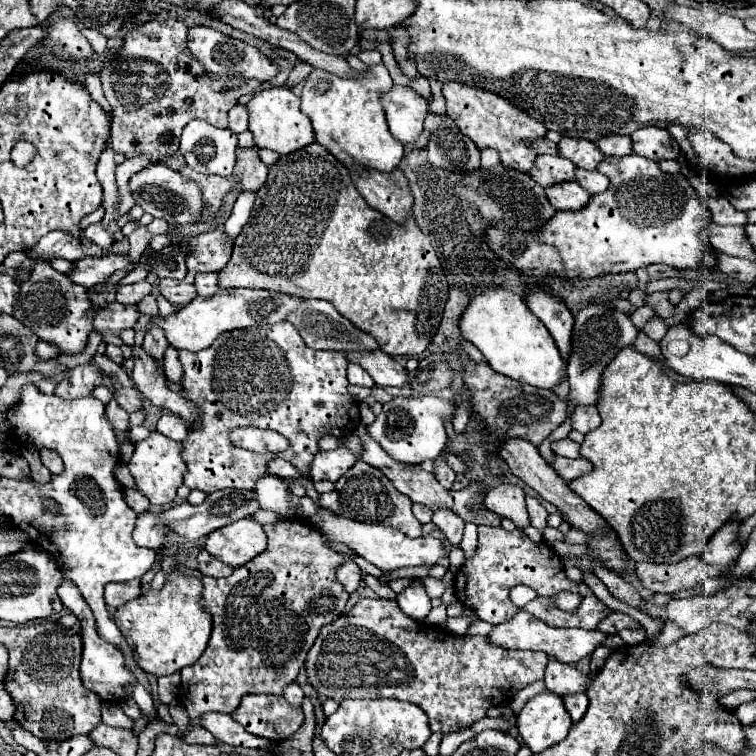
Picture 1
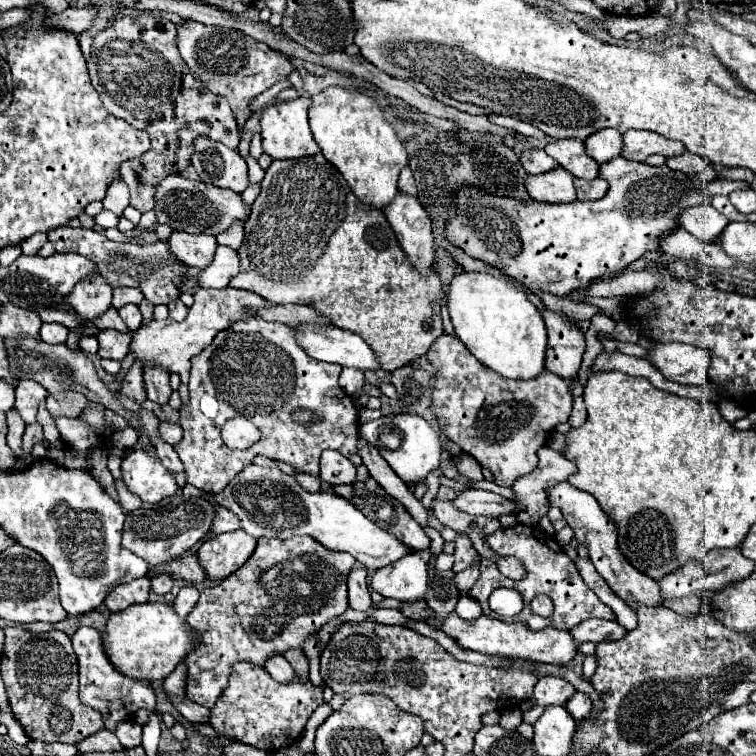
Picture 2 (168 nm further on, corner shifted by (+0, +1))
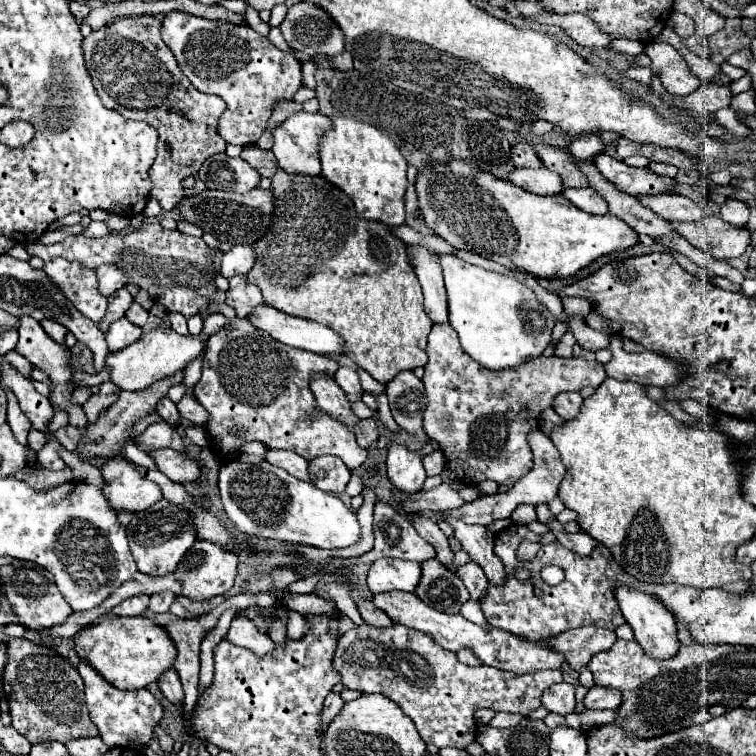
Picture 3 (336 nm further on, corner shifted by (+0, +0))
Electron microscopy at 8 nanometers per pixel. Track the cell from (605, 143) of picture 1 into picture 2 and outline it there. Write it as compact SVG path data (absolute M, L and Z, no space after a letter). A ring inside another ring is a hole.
M606 128L602 132L594 132L590 138L586 138L586 152L598 162L610 162L612 158L622 154L622 134L614 128Z

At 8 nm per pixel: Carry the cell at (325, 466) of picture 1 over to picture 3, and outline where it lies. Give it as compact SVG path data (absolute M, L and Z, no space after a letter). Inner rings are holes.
M324 455L308 461L310 483L326 493L342 493L350 481L350 469L342 463L340 457Z

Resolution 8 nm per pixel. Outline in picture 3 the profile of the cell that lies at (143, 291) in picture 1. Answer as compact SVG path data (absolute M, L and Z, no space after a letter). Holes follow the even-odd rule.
M118 289L118 293L114 293L114 295L108 299L108 311L106 311L106 317L98 323L100 329L106 331L114 321L122 319L124 313L126 313L126 309L130 307L132 301L134 301L134 299L132 299L132 295L130 295L126 289Z

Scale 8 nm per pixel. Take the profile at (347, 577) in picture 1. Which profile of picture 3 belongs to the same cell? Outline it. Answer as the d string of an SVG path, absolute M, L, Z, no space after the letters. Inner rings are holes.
M360 599L360 603L358 603L358 611L360 611L362 619L364 619L368 625L374 625L374 627L390 627L390 625L392 625L390 617L386 617L386 613L378 611L376 605L372 605L372 601Z

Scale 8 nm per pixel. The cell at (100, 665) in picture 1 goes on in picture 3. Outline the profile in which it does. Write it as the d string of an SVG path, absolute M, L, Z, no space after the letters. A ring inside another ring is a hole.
M80 661L78 673L86 685L86 705L90 711L90 719L98 727L102 741L112 747L116 745L122 747L128 741L140 741L148 745L148 741L152 739L152 731L162 717L162 707L154 699L154 695L148 689L140 689L140 693L120 691L112 687L108 681L104 681L86 661Z

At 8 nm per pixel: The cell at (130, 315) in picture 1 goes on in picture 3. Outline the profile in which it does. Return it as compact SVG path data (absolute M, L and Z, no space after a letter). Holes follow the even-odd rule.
M132 303L130 305L130 309L126 311L126 319L128 321L132 321L134 325L140 325L140 327L146 327L146 323L148 323L148 311L146 309L142 309L138 303Z

